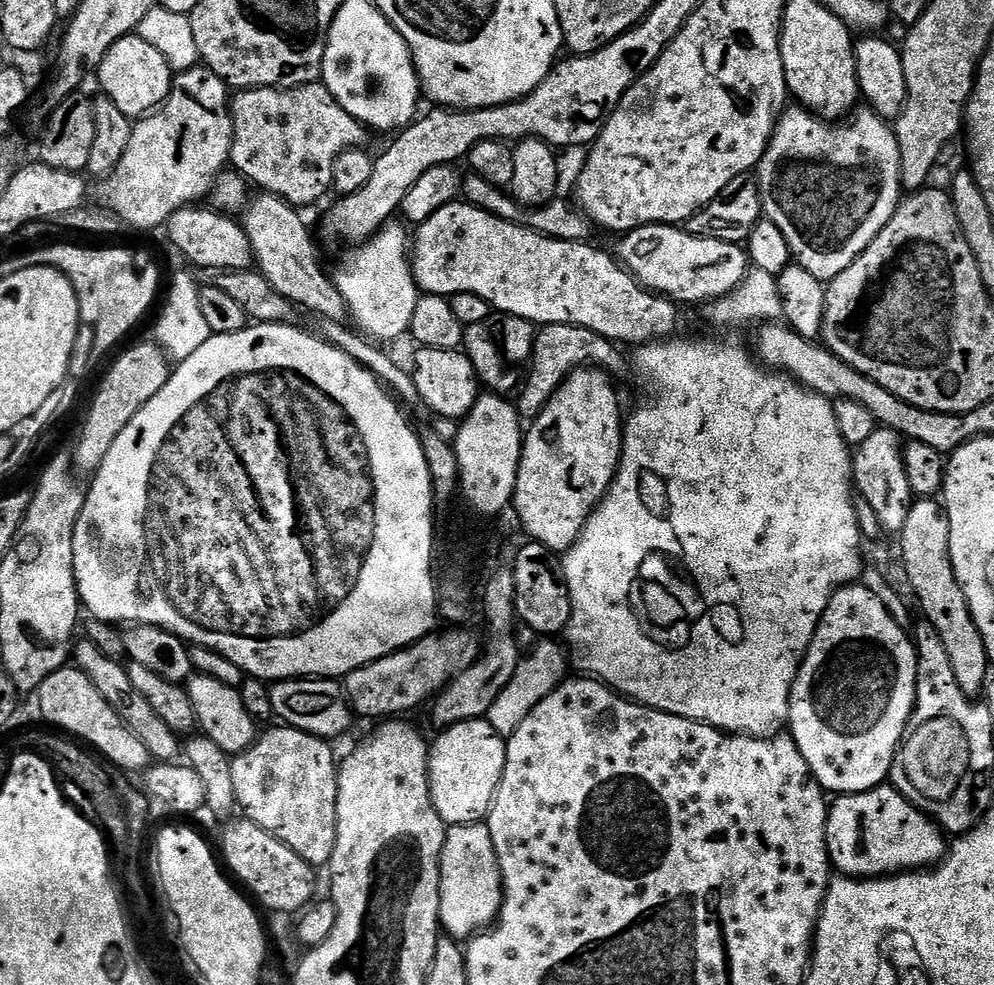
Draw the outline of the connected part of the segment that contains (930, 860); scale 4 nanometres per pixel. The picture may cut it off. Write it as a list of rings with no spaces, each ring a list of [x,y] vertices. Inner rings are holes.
[[[891,786],[871,788],[868,792],[840,794],[831,801],[826,822],[828,858],[840,876],[853,878],[879,878],[909,870],[924,870],[935,866],[946,855],[945,833],[939,824],[922,810],[918,810],[906,797]]]

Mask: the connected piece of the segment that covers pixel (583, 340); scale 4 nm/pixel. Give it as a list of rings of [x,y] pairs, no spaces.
[[[545,324],[536,333],[532,366],[523,390],[518,397],[518,411],[521,417],[535,418],[550,402],[550,398],[562,386],[564,377],[585,366],[599,368],[609,374],[617,374],[624,368],[624,356],[613,341],[600,336],[594,330],[586,330],[573,324]]]

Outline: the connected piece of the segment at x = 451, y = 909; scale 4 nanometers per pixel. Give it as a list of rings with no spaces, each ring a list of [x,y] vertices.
[[[487,823],[451,825],[444,833],[444,849],[440,855],[440,923],[443,931],[454,940],[467,942],[495,925],[503,901],[504,883]]]

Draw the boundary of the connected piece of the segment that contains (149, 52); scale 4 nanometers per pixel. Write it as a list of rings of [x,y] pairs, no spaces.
[[[139,34],[123,36],[114,42],[98,69],[100,88],[104,91],[101,93],[129,118],[143,118],[155,113],[172,92],[173,75],[166,58],[162,58],[162,54],[158,54],[158,50],[154,50],[154,46]]]

